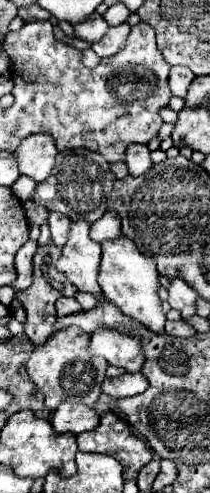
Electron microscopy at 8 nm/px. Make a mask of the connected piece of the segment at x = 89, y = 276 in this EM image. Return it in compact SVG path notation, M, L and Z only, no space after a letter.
M78 220L70 224L70 238L62 248L62 256L56 262L58 272L62 272L80 292L90 292L100 296L100 286L96 282L102 246L88 236L90 224Z

